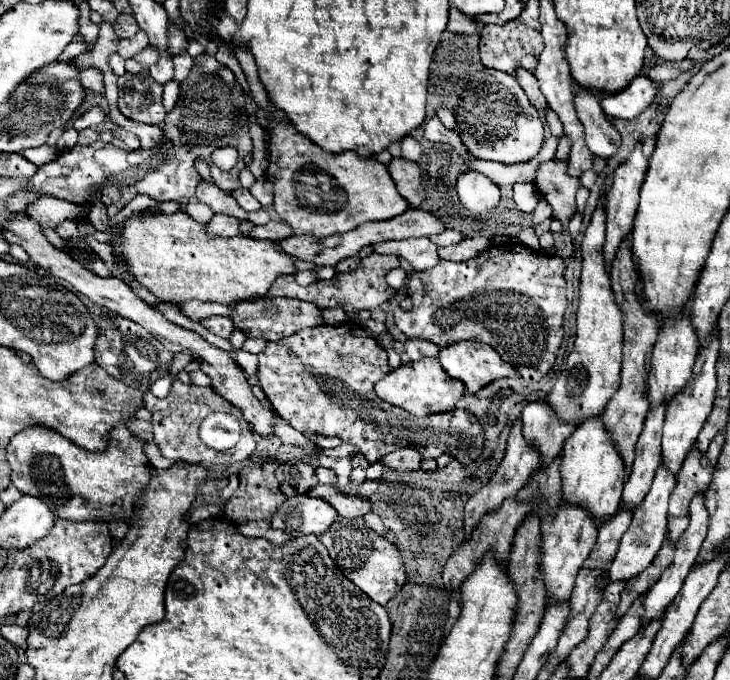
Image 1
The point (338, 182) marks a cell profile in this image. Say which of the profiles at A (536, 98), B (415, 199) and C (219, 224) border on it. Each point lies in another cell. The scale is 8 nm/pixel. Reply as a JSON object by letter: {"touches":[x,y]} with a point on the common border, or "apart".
{"A":"apart","B":{"touches":[396,187]},"C":"apart"}

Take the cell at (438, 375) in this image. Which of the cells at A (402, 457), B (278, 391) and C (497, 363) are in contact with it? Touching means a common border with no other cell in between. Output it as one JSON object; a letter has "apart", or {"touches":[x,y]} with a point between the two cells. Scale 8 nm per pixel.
{"A":"apart","B":{"touches":[403,408]},"C":{"touches":[451,376]}}

